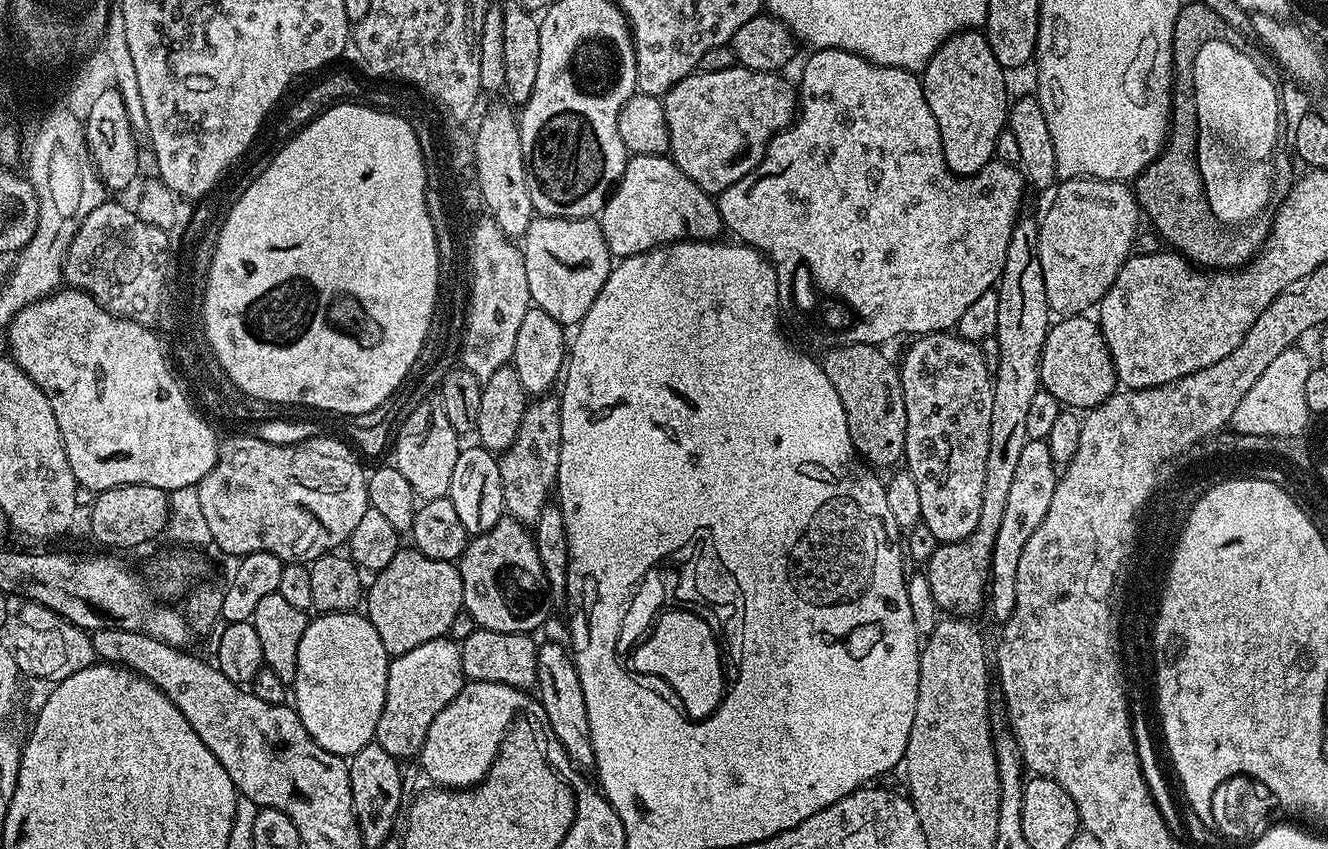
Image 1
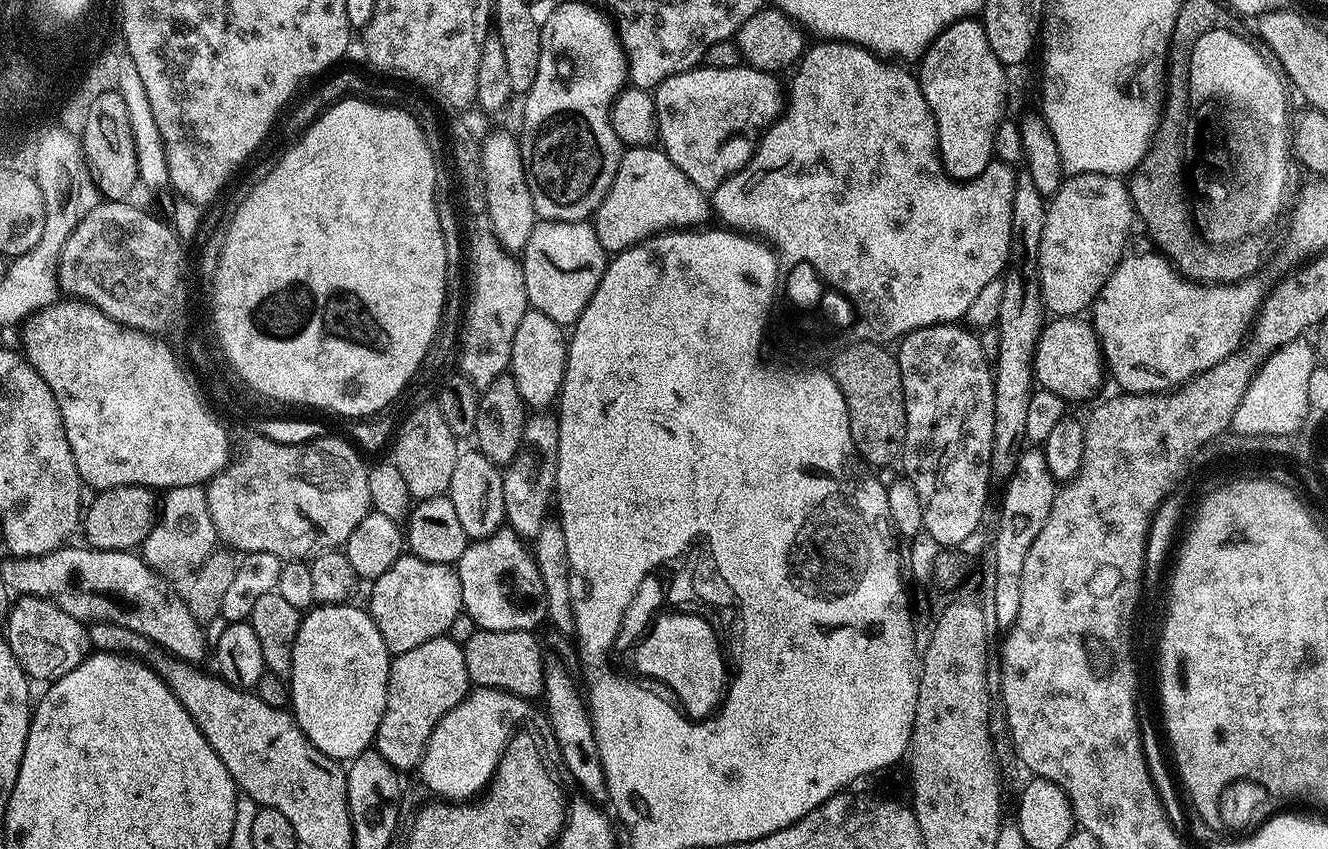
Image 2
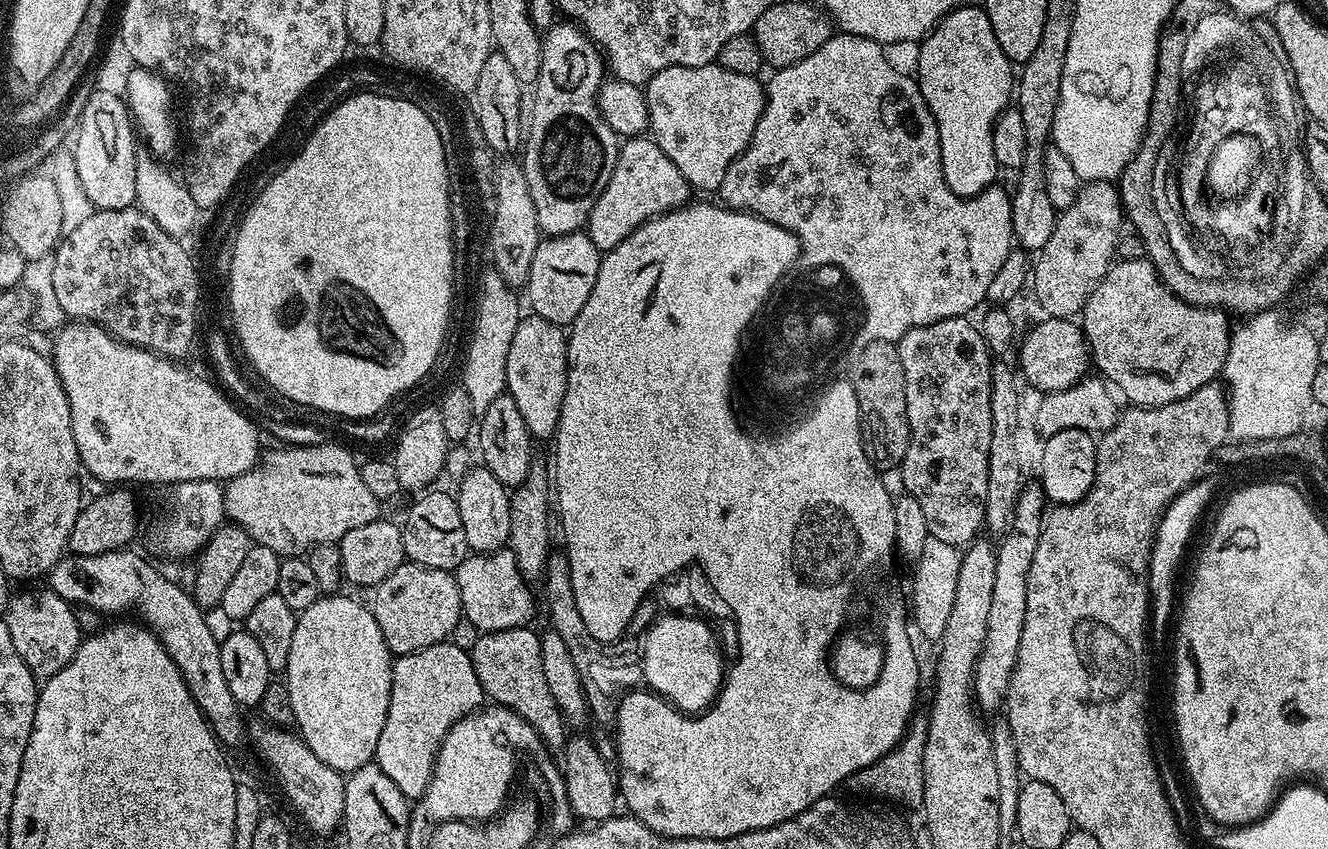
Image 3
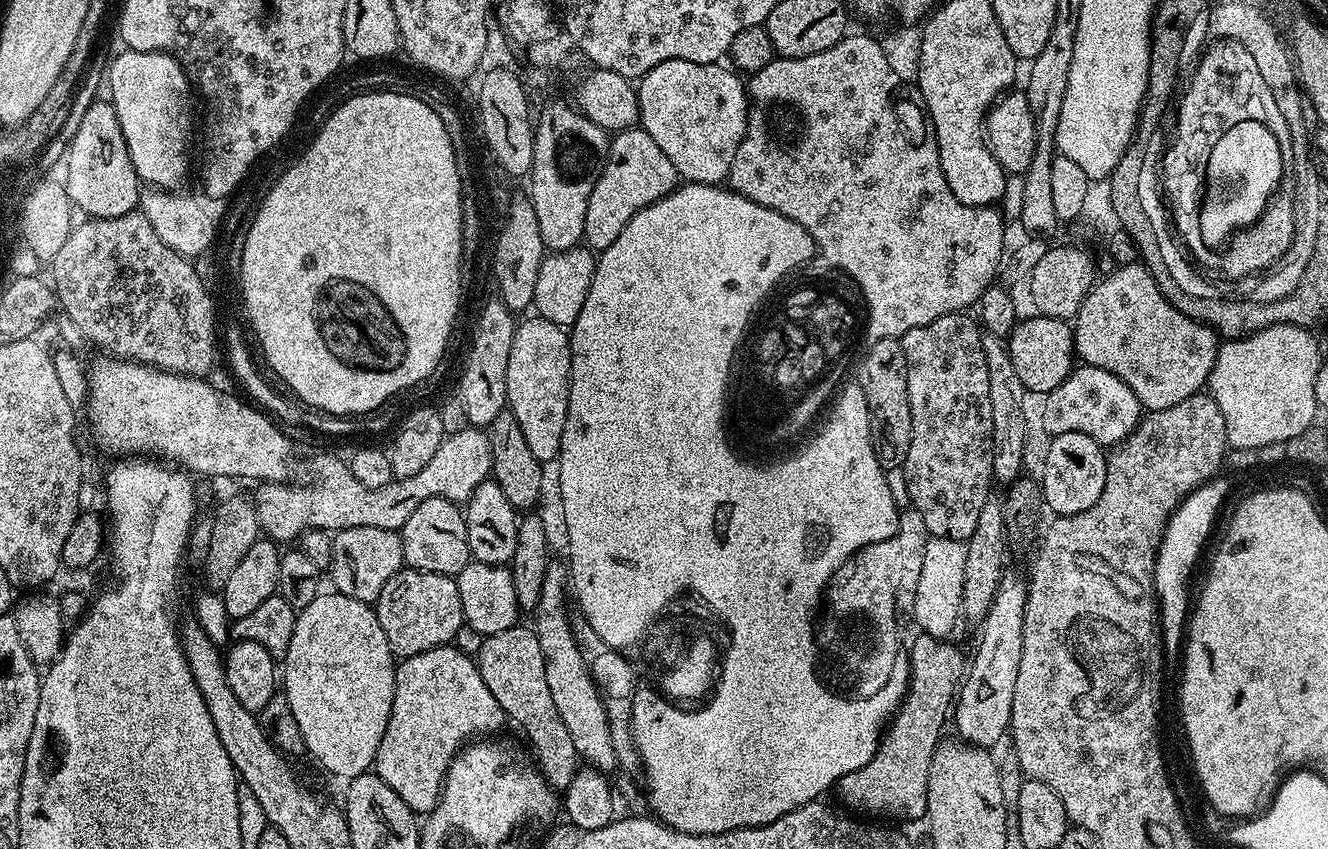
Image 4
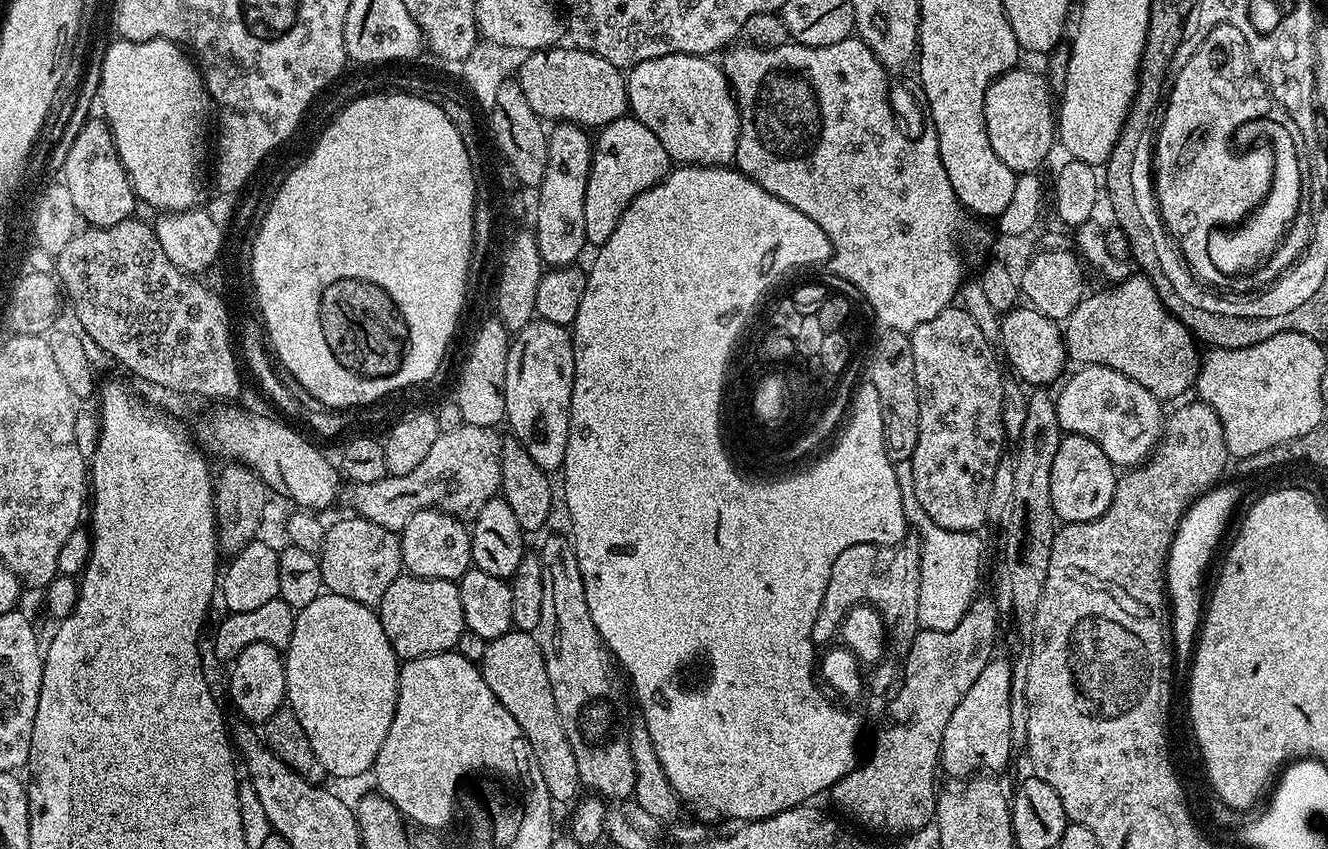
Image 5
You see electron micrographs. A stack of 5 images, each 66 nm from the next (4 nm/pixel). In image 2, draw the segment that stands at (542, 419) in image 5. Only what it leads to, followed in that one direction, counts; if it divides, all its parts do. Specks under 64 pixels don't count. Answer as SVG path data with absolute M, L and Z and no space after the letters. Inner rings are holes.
M530 310L518 322L518 331L512 343L510 375L522 394L525 405L532 410L548 410L557 403L560 388L564 384L564 371L568 365L568 340L565 329L554 318Z

